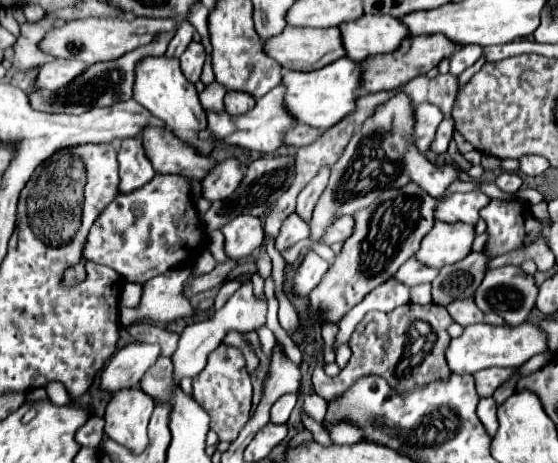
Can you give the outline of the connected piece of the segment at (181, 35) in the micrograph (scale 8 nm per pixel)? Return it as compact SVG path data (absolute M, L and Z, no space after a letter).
M188 21L186 23L182 23L182 29L178 29L176 31L176 35L174 35L174 39L170 41L170 45L168 45L168 55L172 55L172 57L180 57L184 51L186 51L186 47L190 45L190 41L192 41L192 37L194 37L194 25L190 25Z

